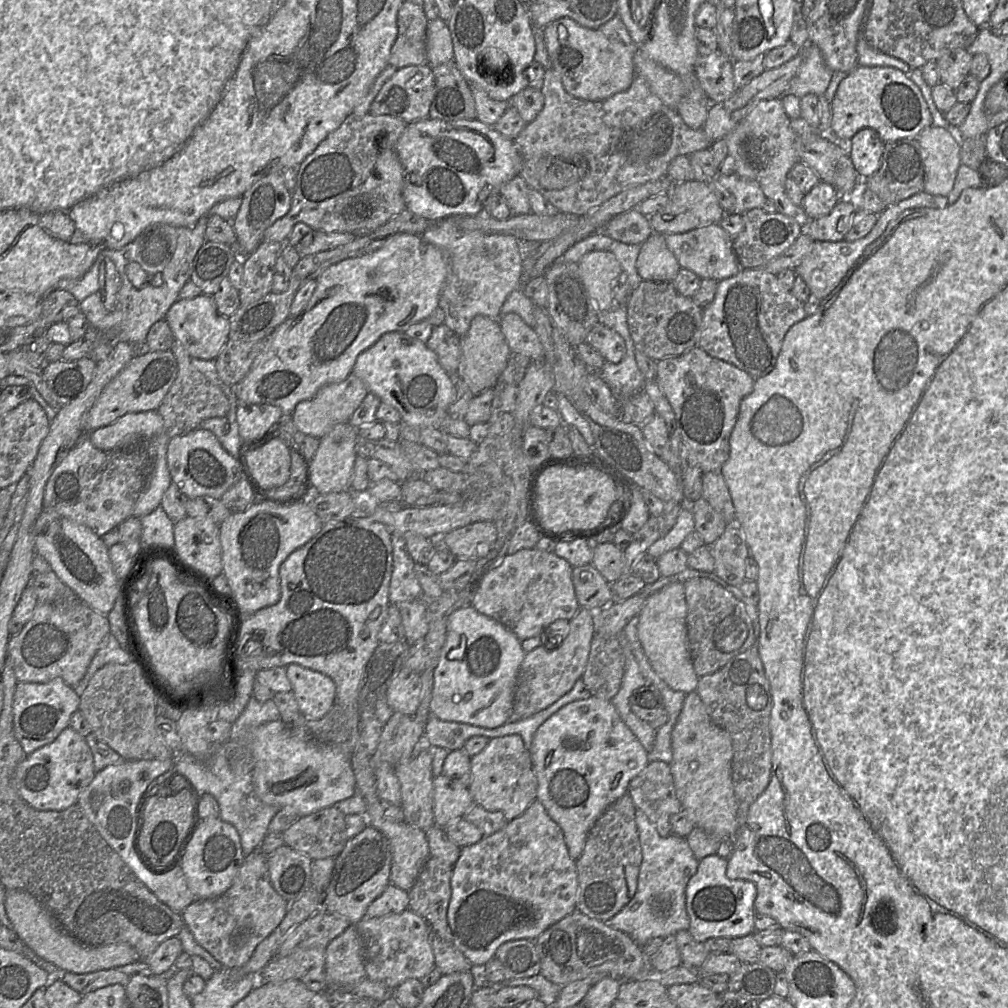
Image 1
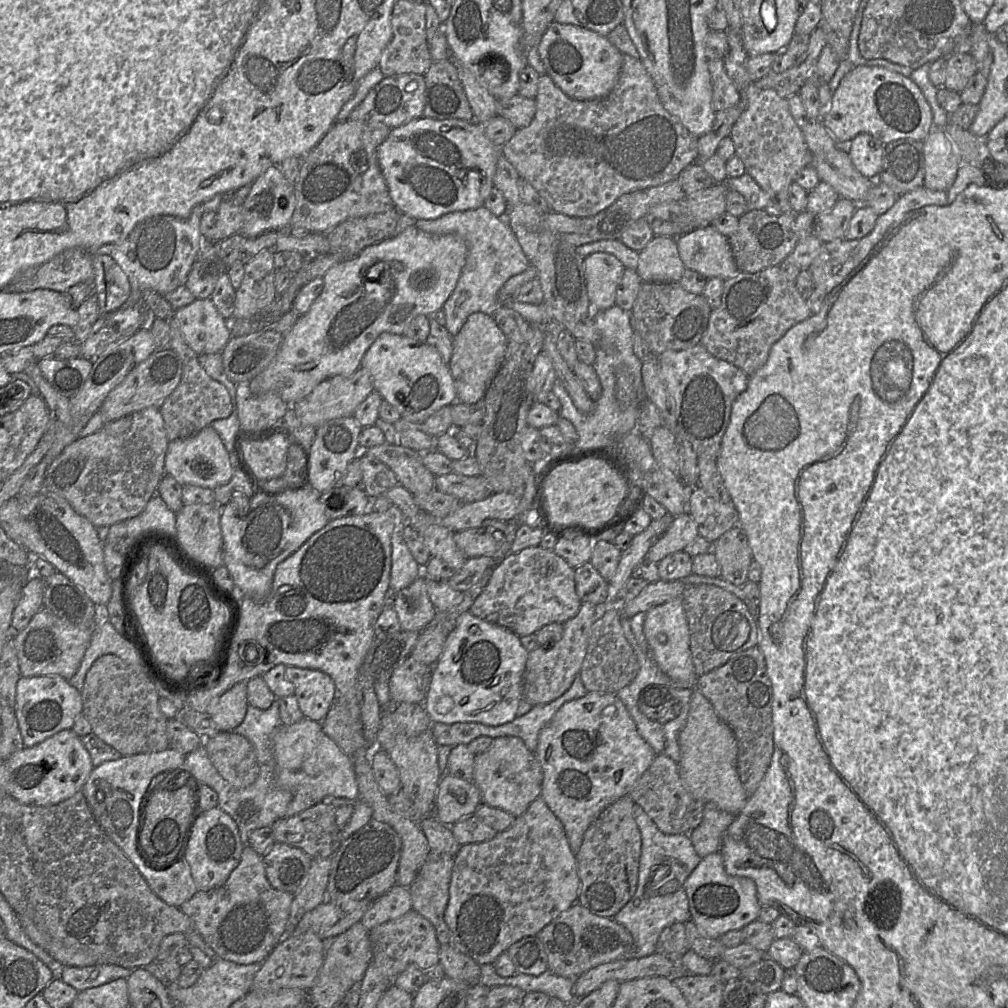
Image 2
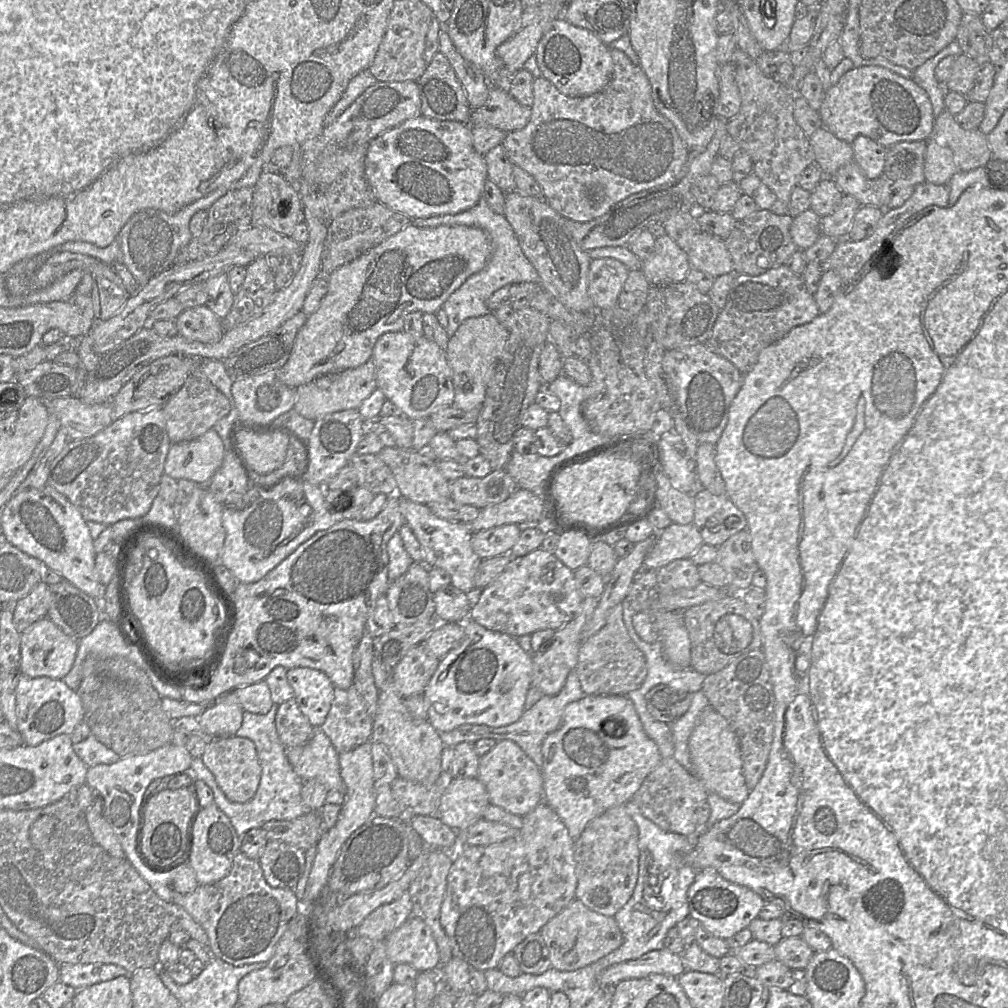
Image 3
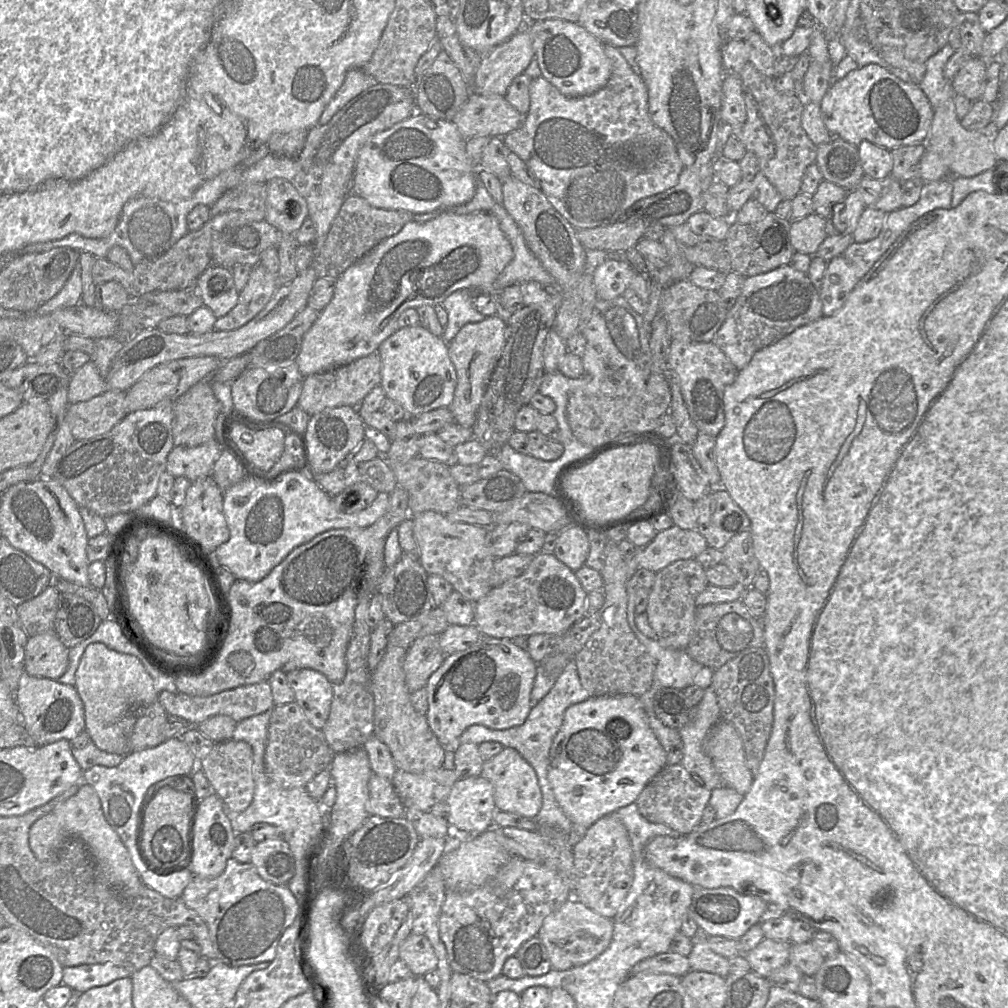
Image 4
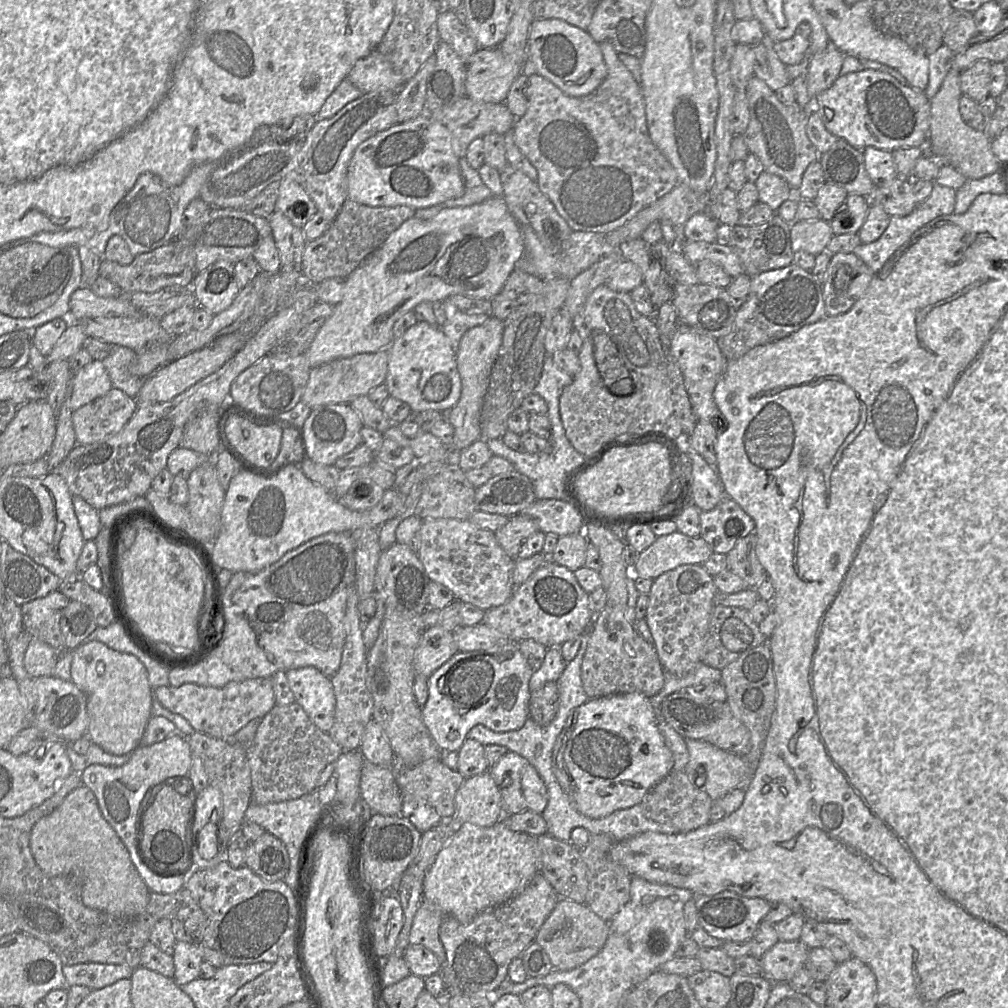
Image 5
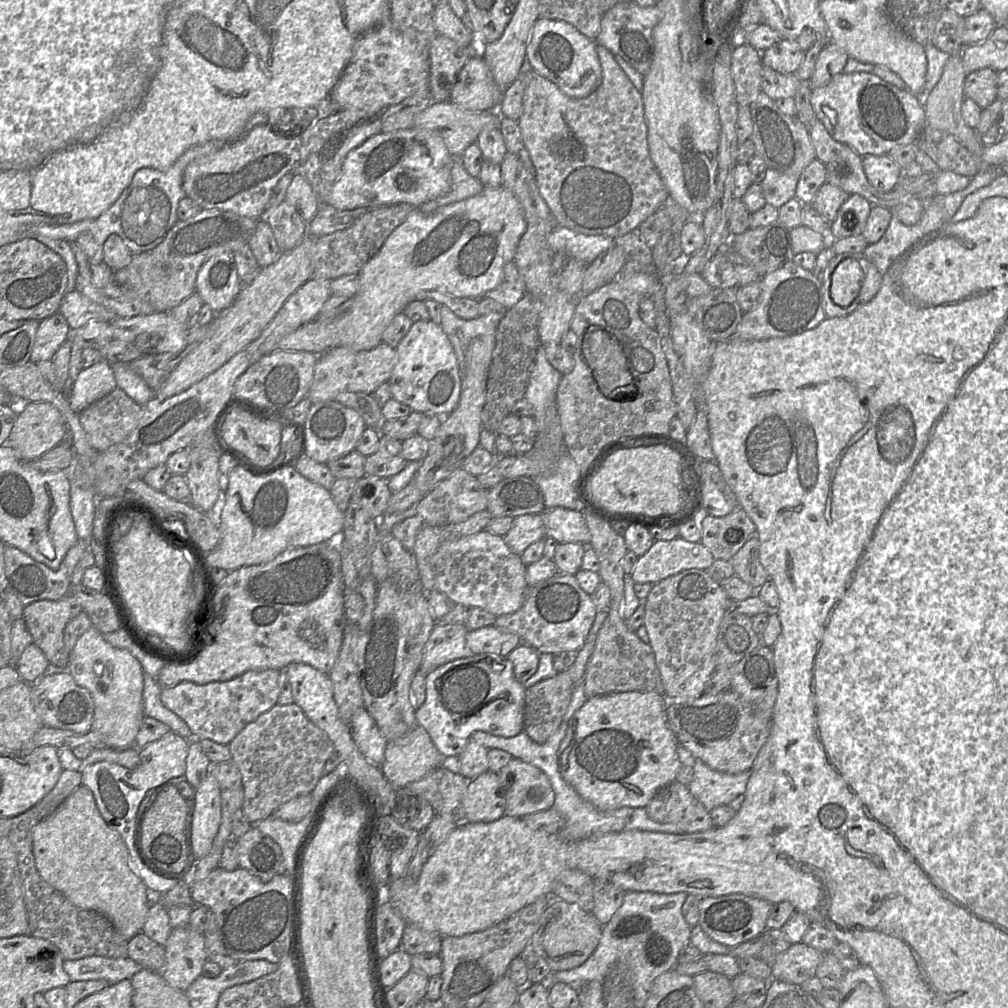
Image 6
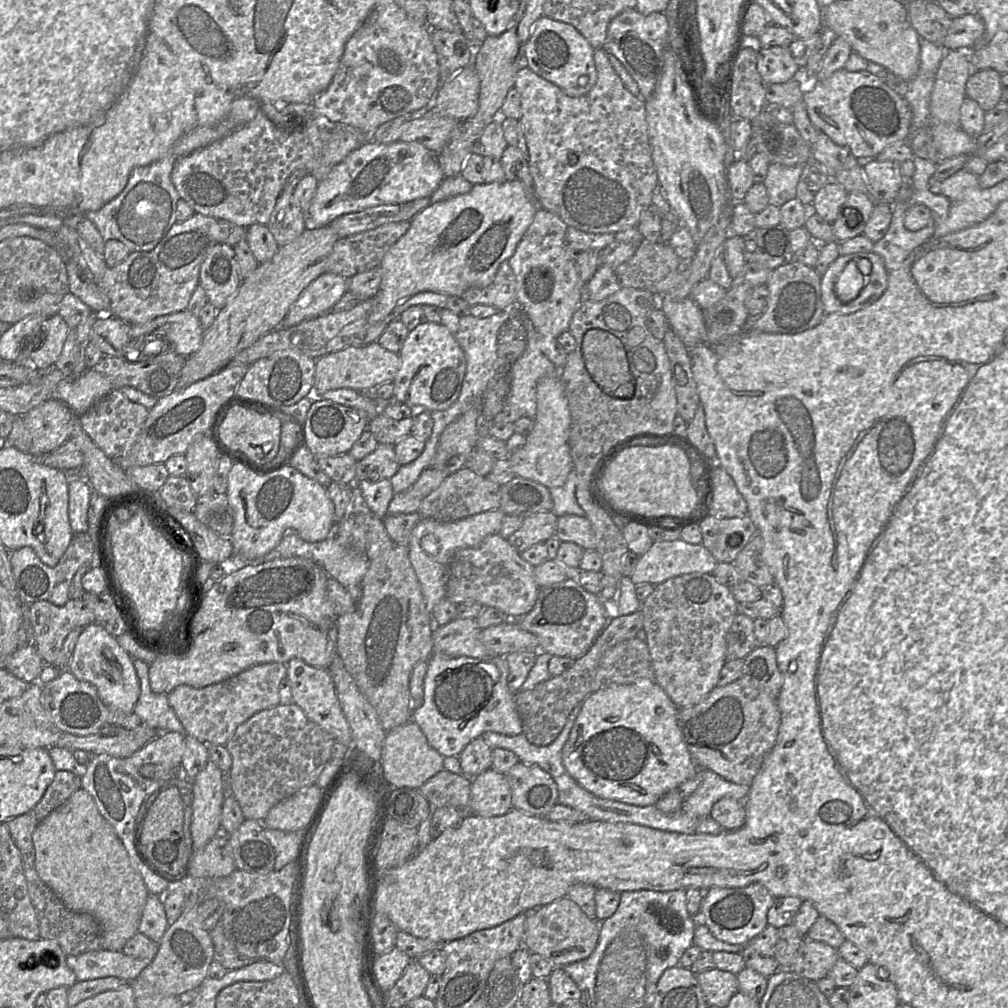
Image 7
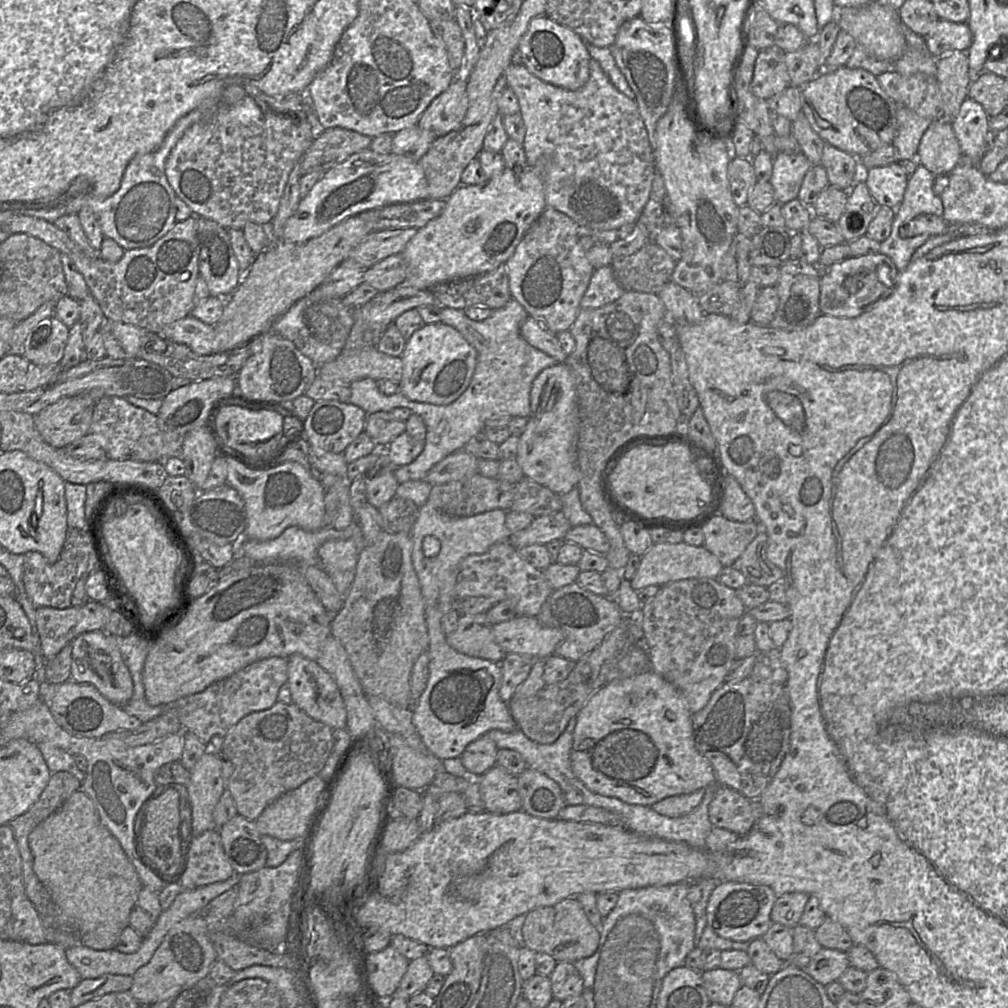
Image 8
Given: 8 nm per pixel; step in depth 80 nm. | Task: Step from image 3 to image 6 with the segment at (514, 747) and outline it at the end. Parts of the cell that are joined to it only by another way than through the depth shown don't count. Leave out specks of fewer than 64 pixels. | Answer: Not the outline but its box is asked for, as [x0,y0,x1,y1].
[497,758,553,817]

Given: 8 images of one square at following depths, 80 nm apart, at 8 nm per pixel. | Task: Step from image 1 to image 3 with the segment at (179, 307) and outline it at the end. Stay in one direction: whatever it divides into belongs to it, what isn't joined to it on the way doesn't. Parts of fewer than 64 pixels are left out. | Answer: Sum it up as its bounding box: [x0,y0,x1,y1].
[175,304,225,343]

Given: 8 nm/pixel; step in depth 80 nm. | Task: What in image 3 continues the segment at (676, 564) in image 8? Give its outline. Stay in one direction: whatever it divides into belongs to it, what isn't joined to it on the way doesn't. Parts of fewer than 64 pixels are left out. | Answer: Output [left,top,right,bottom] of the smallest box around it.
[643,522,703,569]

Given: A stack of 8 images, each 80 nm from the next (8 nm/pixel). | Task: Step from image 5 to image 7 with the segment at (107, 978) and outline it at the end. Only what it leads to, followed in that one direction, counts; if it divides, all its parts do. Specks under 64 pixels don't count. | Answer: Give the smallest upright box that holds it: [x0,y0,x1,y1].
[66,950,151,982]

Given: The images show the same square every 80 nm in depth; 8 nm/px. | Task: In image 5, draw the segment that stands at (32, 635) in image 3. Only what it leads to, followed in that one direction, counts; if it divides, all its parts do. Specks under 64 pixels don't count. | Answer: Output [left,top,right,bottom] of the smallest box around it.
[23,639,58,677]

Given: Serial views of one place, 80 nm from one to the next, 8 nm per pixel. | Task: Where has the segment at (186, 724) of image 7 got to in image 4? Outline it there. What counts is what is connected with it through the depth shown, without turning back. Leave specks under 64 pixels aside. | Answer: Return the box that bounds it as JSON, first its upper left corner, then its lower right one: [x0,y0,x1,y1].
[158,680,274,726]

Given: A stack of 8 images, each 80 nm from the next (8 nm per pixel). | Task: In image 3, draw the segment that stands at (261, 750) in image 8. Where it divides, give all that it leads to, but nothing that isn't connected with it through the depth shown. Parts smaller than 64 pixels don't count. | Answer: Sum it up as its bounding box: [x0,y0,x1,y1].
[275,697,315,749]

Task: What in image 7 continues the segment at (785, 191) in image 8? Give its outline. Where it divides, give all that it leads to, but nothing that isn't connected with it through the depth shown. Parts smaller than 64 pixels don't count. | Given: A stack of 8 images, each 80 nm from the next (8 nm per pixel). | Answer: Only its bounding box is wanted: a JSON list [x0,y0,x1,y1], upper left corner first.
[763,164,803,207]

